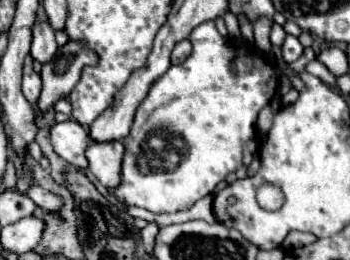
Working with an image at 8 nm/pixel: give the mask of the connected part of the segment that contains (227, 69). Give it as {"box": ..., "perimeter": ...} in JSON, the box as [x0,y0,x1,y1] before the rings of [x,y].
{"box":[113,21,279,213],"perimeter":[[[203,21],[197,25],[189,41],[193,45],[191,55],[181,63],[167,69],[149,89],[147,97],[135,113],[131,133],[125,137],[125,159],[123,159],[123,181],[113,189],[121,203],[143,207],[151,213],[173,213],[185,211],[195,201],[211,195],[217,183],[241,165],[243,149],[249,139],[255,137],[255,125],[259,111],[279,91],[279,73],[275,65],[265,61],[259,49],[251,49],[247,43],[231,43],[217,31],[215,21]]]}

